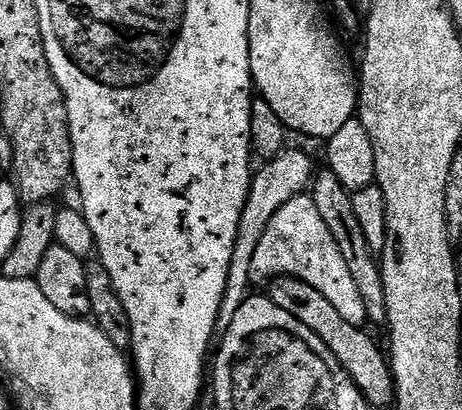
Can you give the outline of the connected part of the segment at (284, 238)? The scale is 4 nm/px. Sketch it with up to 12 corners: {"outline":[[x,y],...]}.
{"outline":[[313,195],[268,222],[253,279],[298,276],[348,322],[367,323]]}

